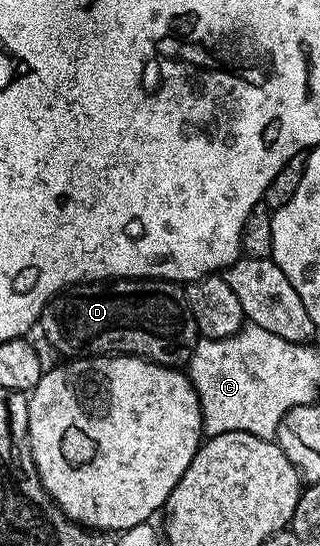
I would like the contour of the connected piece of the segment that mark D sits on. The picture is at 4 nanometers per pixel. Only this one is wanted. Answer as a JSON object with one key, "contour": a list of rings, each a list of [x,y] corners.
{"contour":[[[110,279],[67,288],[44,306],[38,327],[64,357],[137,355],[174,368],[187,364],[198,342],[185,288],[167,279]]]}

